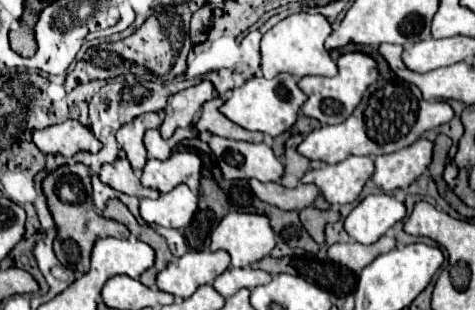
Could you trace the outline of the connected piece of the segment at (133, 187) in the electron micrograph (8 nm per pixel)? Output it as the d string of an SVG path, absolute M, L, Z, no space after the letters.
M120 154L120 158L112 164L104 164L100 170L100 180L108 186L112 186L118 192L124 192L128 196L136 196L136 198L158 198L158 190L152 188L144 188L140 184L140 180L136 178L130 162L126 160L124 154Z

